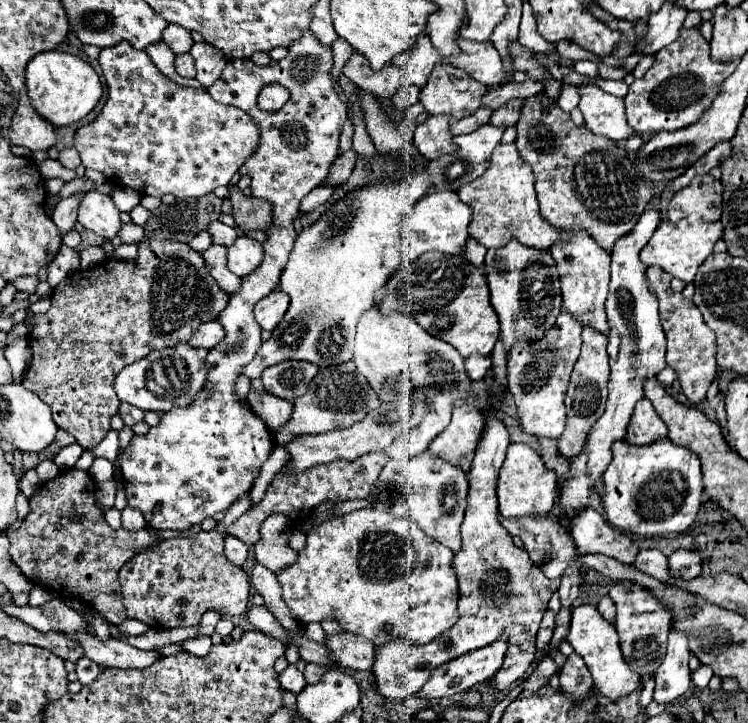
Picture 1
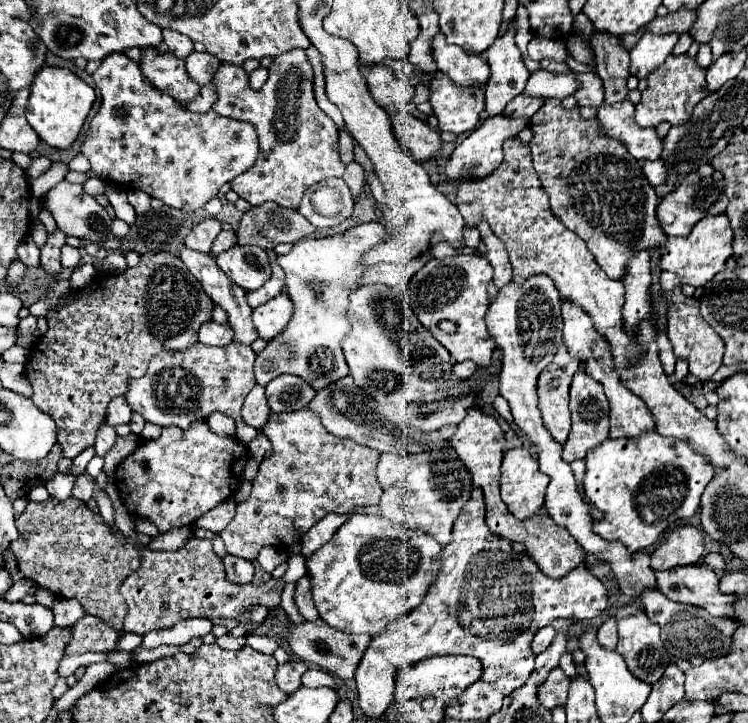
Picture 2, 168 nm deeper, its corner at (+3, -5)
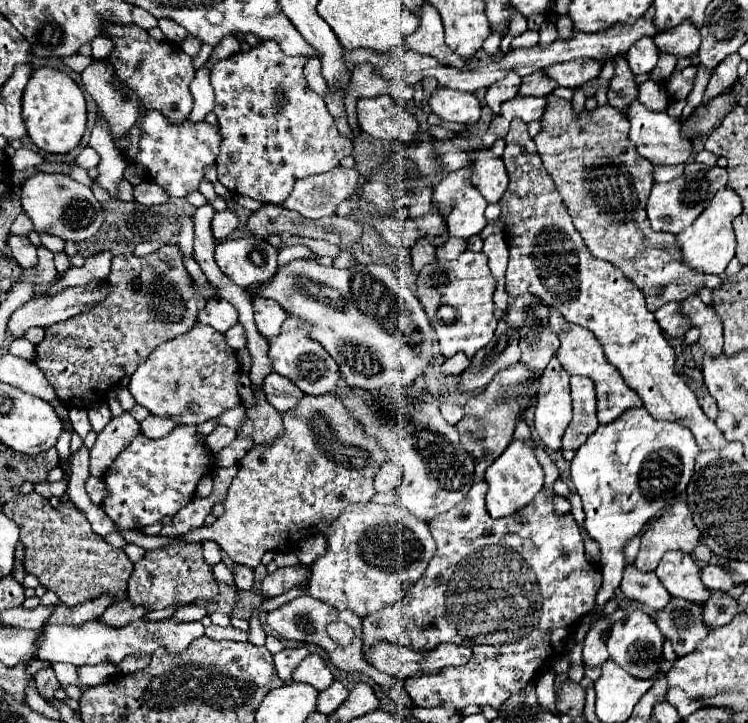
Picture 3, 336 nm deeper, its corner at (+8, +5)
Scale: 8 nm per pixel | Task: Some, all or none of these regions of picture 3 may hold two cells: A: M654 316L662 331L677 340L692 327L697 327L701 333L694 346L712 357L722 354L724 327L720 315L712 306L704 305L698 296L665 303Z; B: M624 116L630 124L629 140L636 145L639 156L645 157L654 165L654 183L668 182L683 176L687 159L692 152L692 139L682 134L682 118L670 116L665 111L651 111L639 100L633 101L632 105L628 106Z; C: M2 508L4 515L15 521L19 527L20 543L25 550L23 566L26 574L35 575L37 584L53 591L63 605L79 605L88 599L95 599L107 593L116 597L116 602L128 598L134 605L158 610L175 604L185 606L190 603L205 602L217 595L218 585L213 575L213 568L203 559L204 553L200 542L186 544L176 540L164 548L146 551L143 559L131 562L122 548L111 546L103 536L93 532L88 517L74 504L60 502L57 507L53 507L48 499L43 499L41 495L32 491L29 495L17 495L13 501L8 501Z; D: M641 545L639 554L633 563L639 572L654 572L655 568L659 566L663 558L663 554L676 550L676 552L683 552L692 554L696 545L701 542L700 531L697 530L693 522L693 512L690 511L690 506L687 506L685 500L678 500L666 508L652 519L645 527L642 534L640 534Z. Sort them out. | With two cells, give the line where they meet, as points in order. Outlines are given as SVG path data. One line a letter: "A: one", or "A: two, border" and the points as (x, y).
A: two, border (680, 302), (680, 310), (691, 321), (692, 326)
B: two, border (685, 164), (669, 165), (654, 166)
C: two, border (134, 562), (126, 582), (126, 597)
D: one

